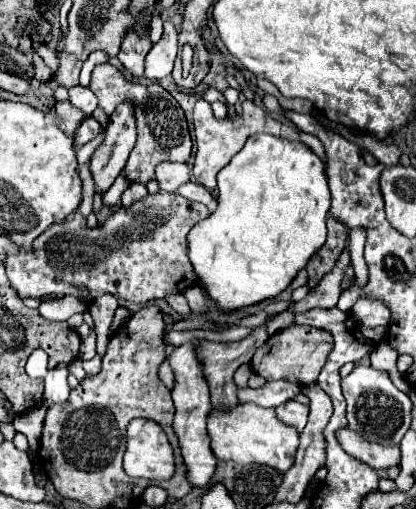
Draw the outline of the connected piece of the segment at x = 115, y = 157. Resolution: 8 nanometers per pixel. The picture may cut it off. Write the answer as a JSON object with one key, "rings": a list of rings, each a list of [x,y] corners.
{"rings":[[[124,102],[110,116],[106,136],[102,144],[94,150],[90,160],[90,172],[96,184],[96,192],[106,192],[114,184],[134,144],[136,144],[134,108],[130,102]]]}

